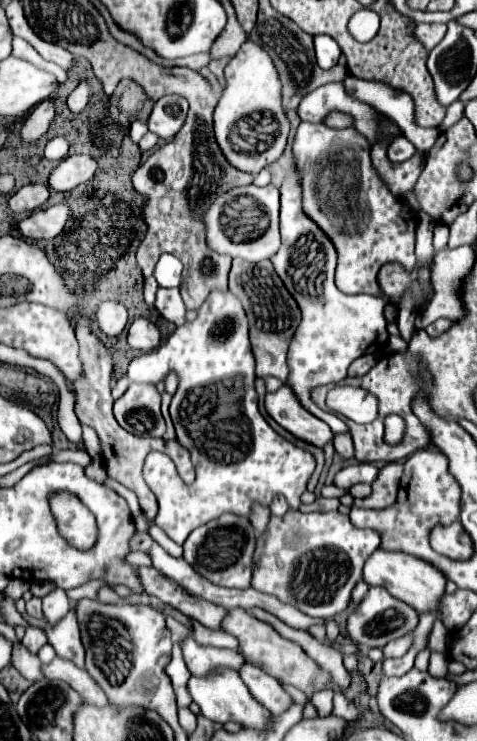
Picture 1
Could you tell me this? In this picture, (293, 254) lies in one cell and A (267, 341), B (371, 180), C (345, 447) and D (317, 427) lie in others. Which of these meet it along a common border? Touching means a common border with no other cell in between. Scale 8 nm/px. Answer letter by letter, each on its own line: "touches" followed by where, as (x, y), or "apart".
A: touches (300, 319)
B: touches (330, 240)
C: touches (341, 433)
D: touches (308, 410)

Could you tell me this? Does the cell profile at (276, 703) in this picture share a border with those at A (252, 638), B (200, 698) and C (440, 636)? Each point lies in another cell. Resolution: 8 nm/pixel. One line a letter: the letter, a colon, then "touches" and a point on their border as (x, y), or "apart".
A: touches (264, 670)
B: touches (252, 695)
C: apart

